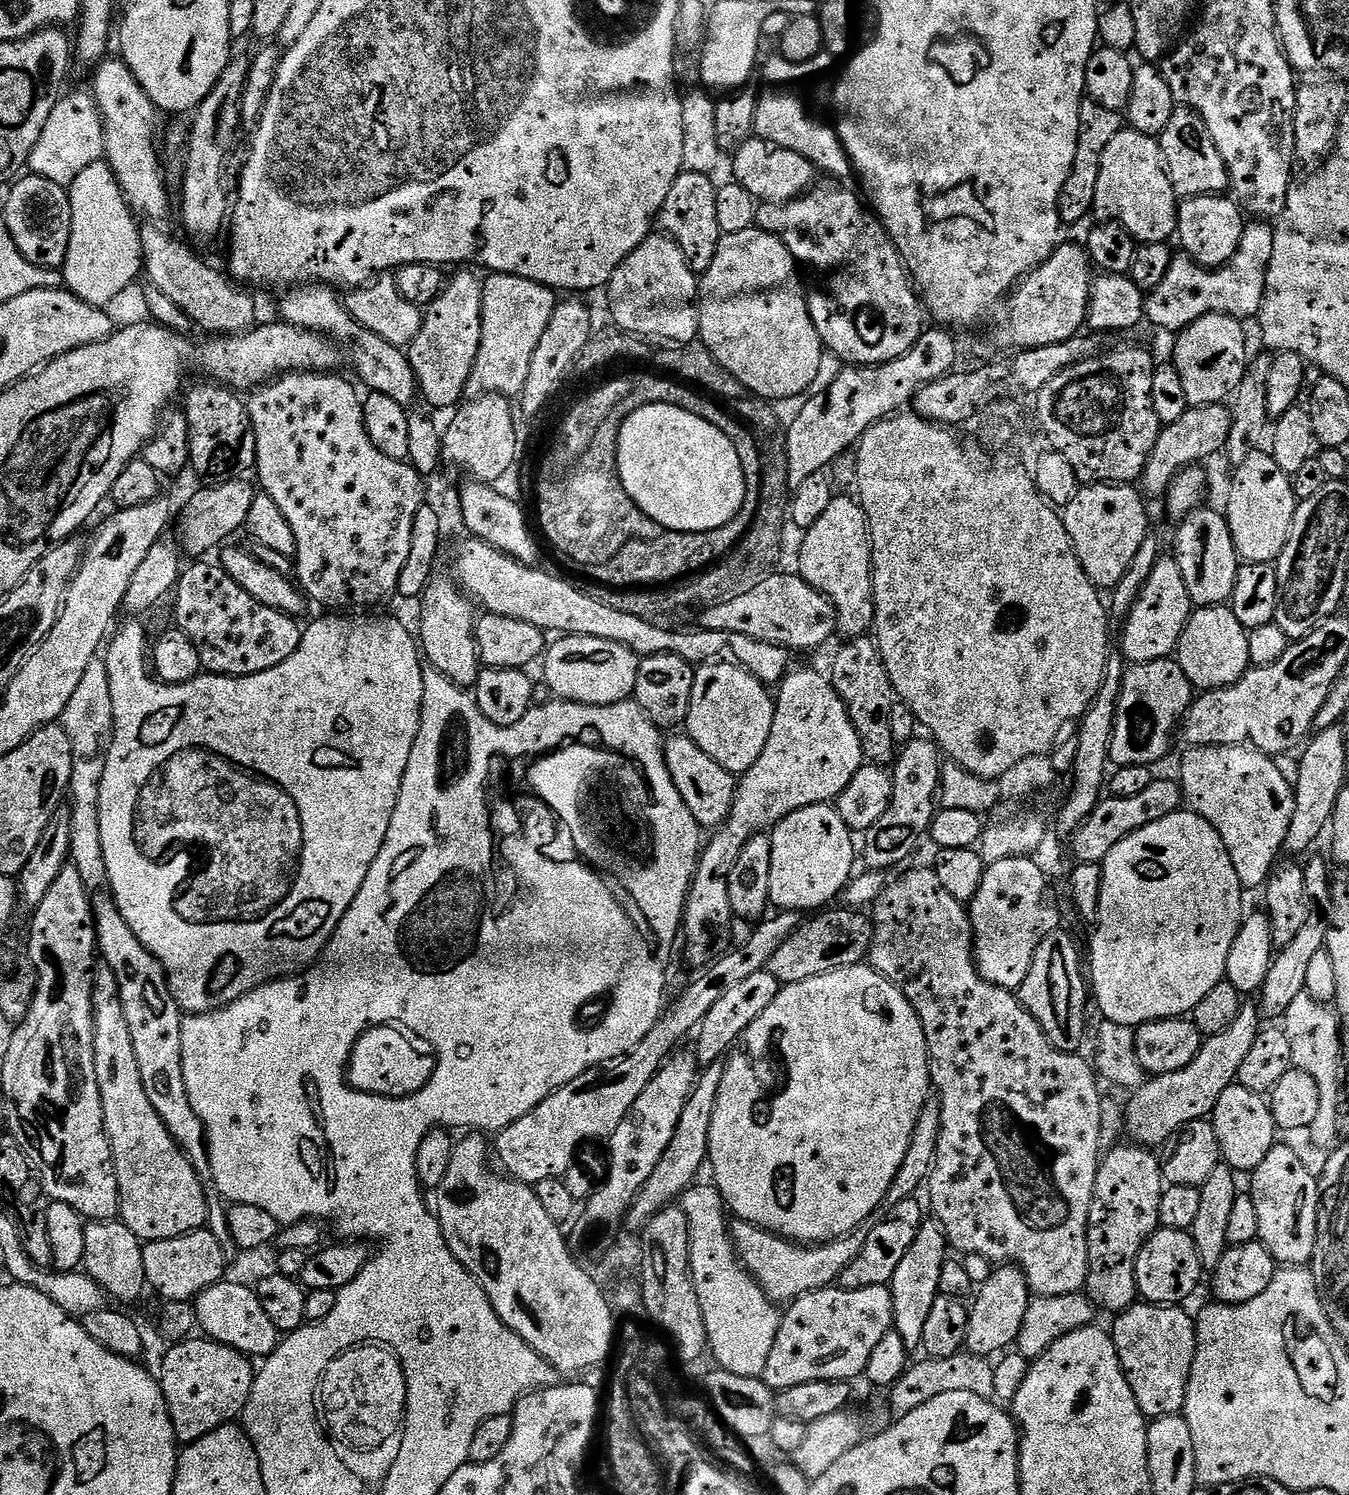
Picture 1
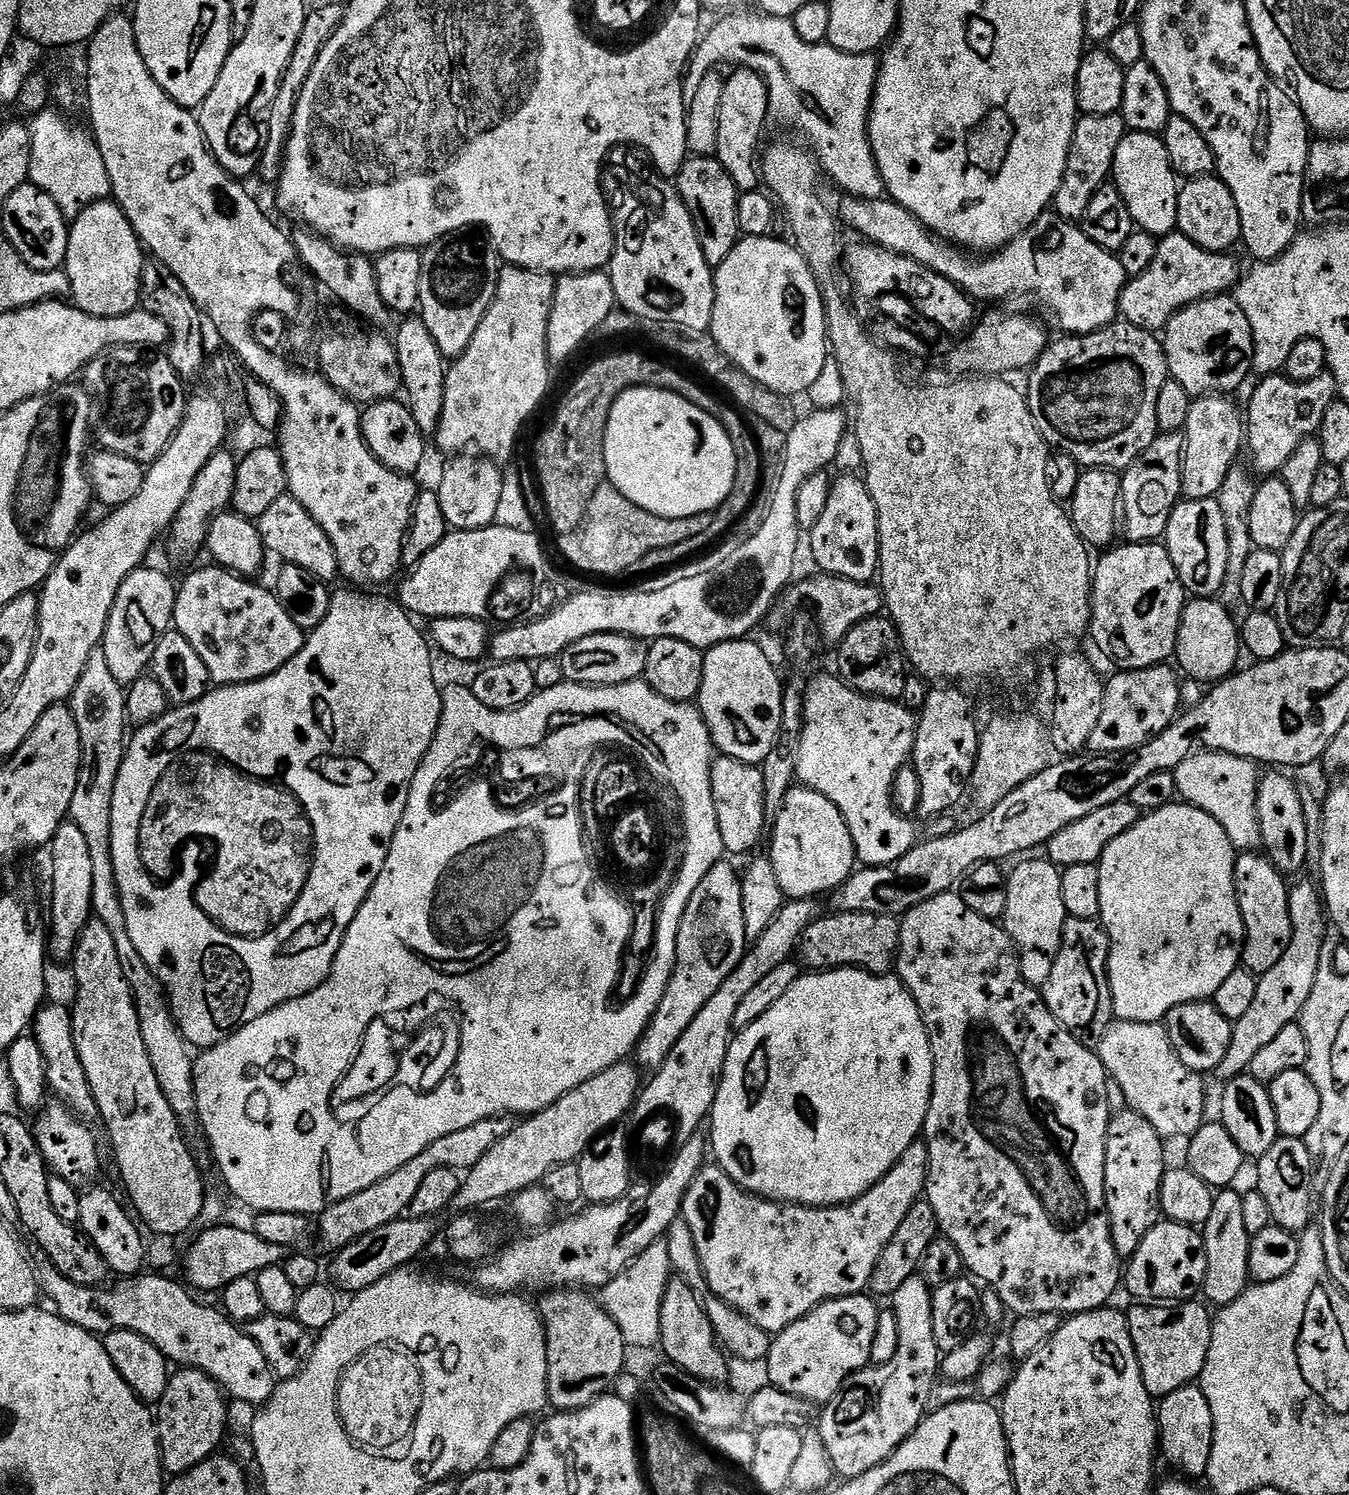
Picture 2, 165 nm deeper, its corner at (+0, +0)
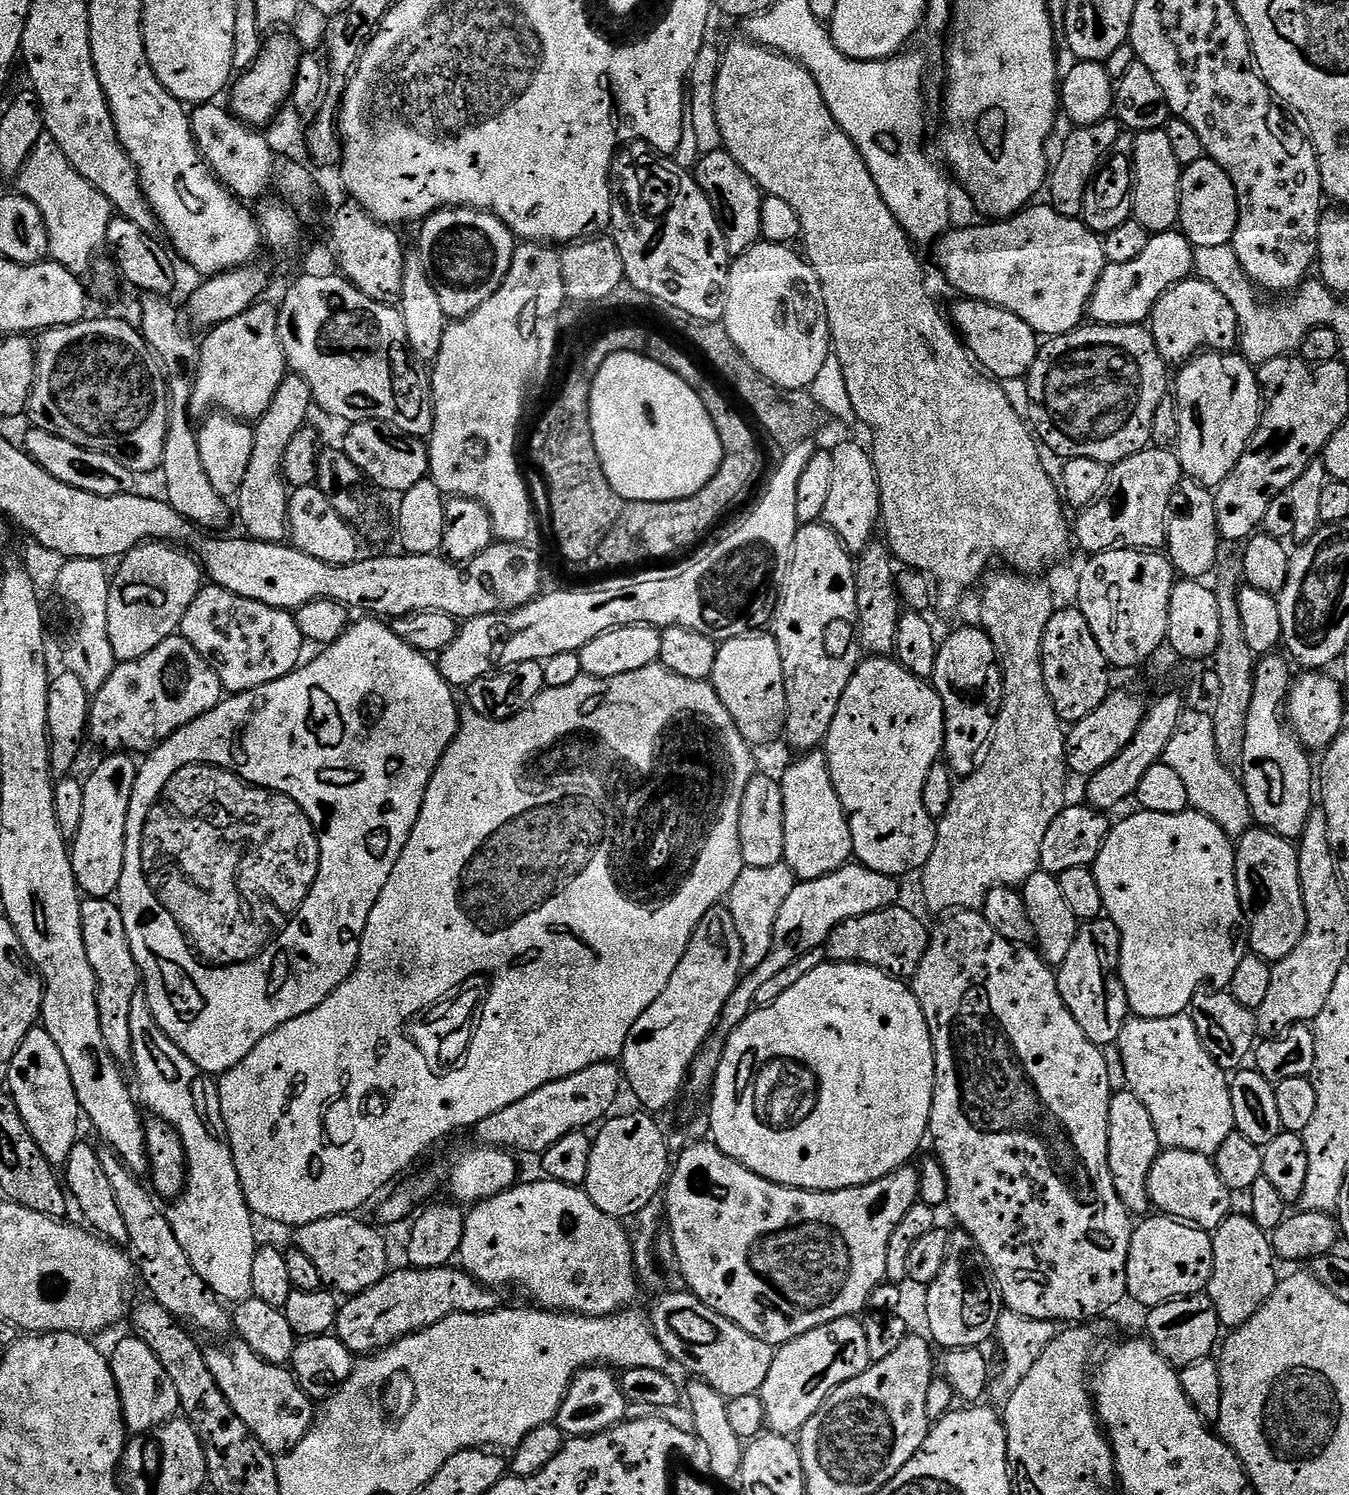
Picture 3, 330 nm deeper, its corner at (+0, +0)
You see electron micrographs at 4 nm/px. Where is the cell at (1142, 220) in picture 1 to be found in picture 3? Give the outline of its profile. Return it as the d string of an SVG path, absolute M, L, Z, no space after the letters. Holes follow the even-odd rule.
M1164 128L1135 133L1132 141L1132 210L1135 220L1150 234L1170 232L1180 218L1180 174L1182 166L1174 158L1170 138Z

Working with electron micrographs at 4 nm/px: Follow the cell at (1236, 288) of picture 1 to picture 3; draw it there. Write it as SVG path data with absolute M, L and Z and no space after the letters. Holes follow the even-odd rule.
M1157 232L1149 235L1146 250L1134 262L1108 264L1088 303L1087 315L1097 324L1138 324L1149 319L1162 294L1189 279L1194 272L1194 249L1183 232Z

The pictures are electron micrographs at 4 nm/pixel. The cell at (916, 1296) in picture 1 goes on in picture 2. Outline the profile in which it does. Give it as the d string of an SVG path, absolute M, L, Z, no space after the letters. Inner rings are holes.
M911 1276L890 1298L890 1311L898 1318L898 1354L885 1364L872 1364L852 1373L846 1378L840 1391L823 1405L818 1416L818 1433L825 1446L825 1454L837 1477L851 1478L866 1474L866 1470L874 1470L882 1462L886 1462L896 1453L896 1447L907 1440L908 1435L920 1425L927 1409L930 1390L937 1383L942 1353L934 1338L934 1306L932 1305L933 1289L923 1276Z

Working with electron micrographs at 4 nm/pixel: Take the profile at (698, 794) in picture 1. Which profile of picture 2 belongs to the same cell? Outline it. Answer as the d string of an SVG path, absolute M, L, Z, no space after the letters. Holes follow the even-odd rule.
M723 754L717 755L712 761L712 797L716 803L718 830L722 830L725 853L744 856L754 851L760 844L760 835L766 832L764 783L759 767L743 764Z

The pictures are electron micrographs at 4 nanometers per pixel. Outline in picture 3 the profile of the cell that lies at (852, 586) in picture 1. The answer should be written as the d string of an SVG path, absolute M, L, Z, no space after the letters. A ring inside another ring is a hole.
M836 444L830 448L834 458L834 471L830 481L830 494L826 501L826 510L822 517L823 523L829 524L838 534L838 538L848 547L849 552L859 554L866 545L873 543L875 532L878 532L880 518L880 487L878 474L872 461L871 451L860 444Z

